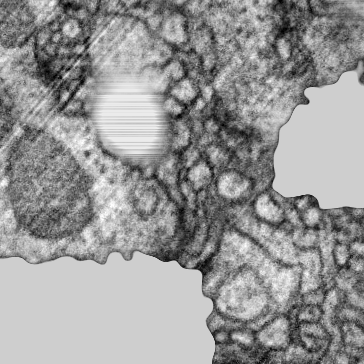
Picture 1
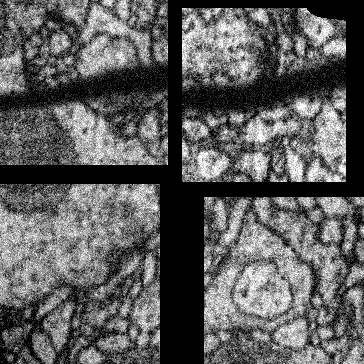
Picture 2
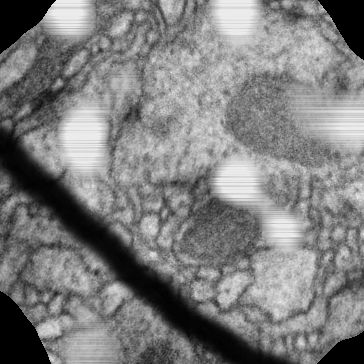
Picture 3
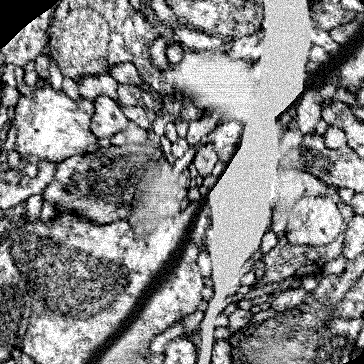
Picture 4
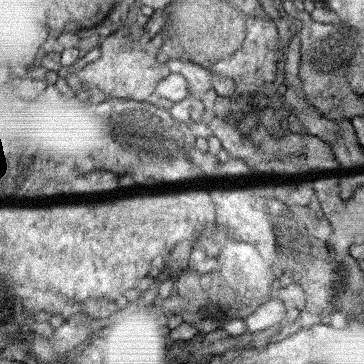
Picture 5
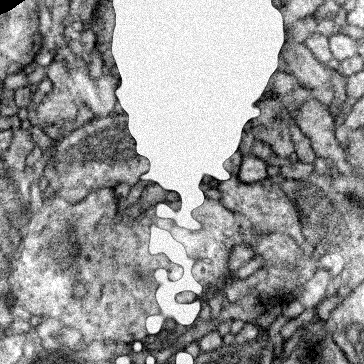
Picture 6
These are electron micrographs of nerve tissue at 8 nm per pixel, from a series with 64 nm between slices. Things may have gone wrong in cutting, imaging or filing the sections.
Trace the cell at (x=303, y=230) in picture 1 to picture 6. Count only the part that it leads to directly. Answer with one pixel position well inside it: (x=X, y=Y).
(x=346, y=183)

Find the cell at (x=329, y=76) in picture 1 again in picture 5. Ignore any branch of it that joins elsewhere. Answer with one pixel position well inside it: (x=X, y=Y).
(x=327, y=51)

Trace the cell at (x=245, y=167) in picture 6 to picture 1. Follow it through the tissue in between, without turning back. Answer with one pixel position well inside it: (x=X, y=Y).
(x=266, y=210)

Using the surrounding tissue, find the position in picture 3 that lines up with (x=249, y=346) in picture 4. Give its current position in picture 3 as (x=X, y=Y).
(x=113, y=4)

